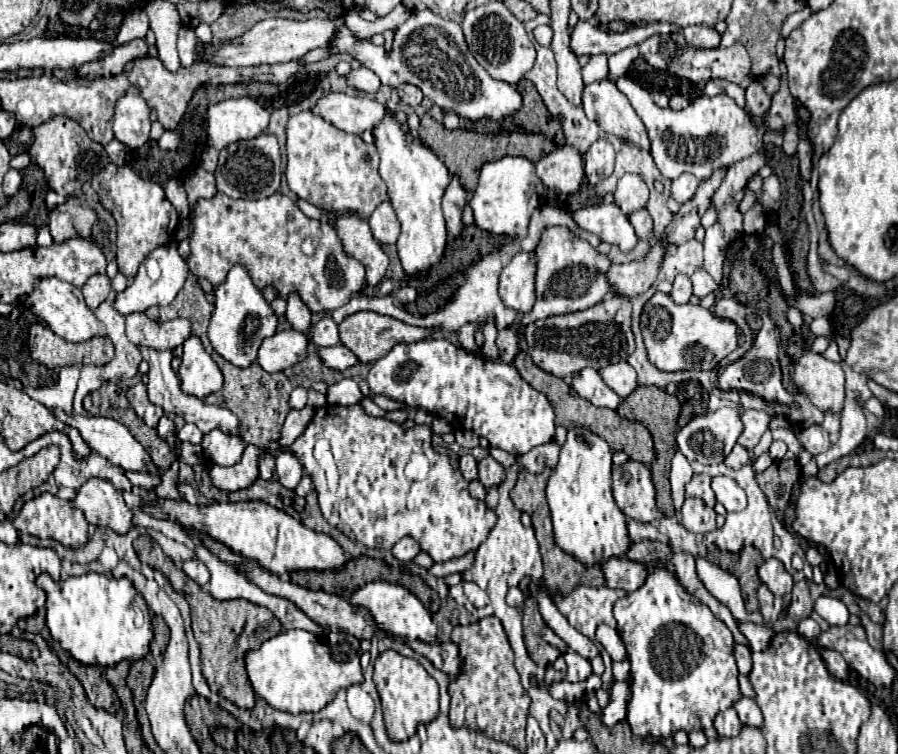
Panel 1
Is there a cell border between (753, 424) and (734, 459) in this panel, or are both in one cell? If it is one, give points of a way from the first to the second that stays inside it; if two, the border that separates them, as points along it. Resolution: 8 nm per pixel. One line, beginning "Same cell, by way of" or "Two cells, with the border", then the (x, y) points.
Two cells, with the border (737, 443), (740, 443), (742, 446), (744, 446), (744, 448), (747, 448), (749, 451), (751, 451)

